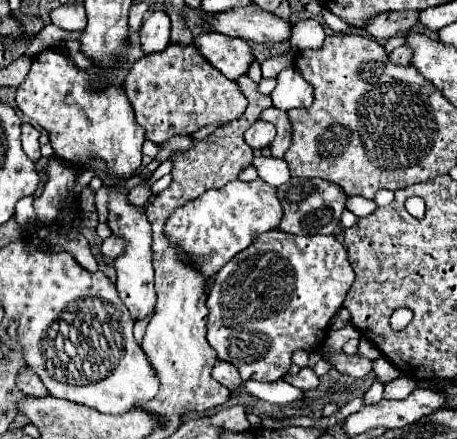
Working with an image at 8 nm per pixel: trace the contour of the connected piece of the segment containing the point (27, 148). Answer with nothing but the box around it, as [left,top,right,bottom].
[22,123,40,161]

